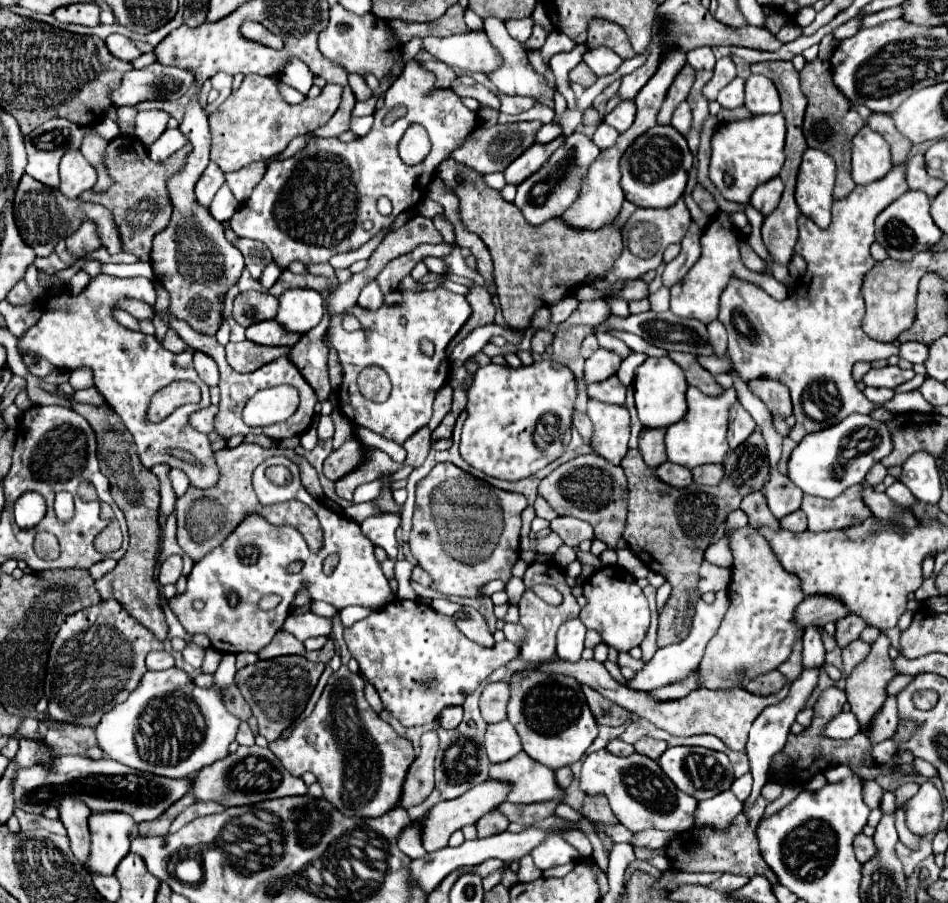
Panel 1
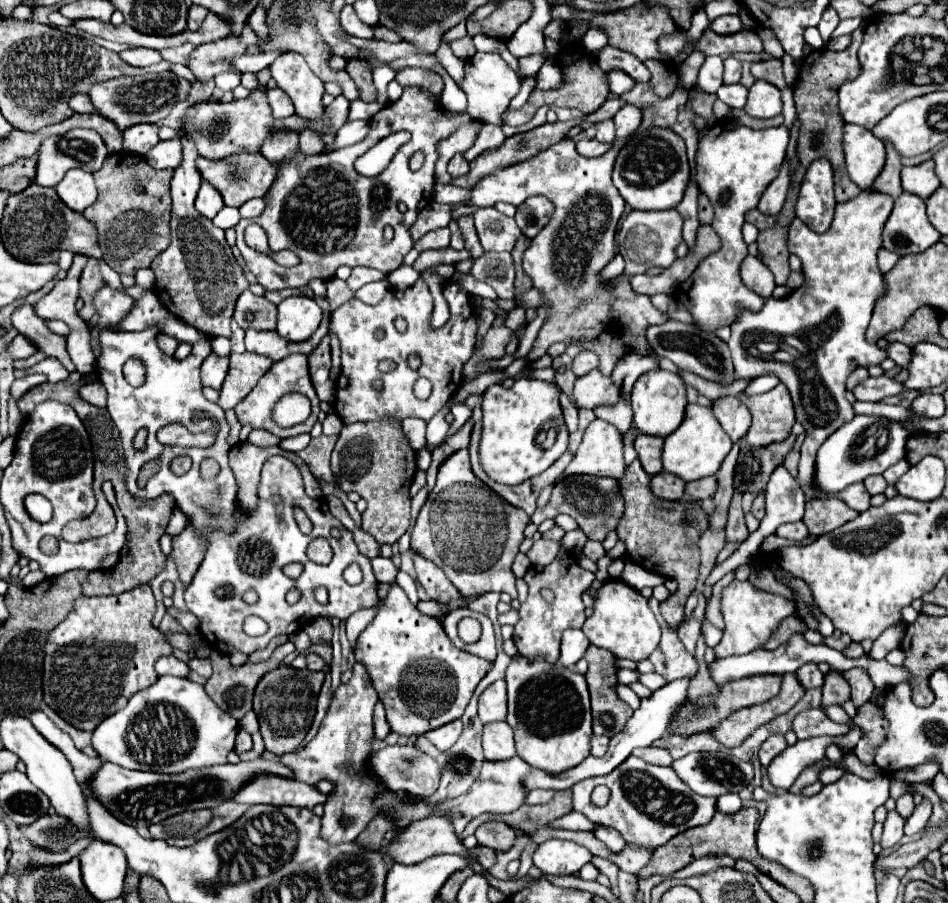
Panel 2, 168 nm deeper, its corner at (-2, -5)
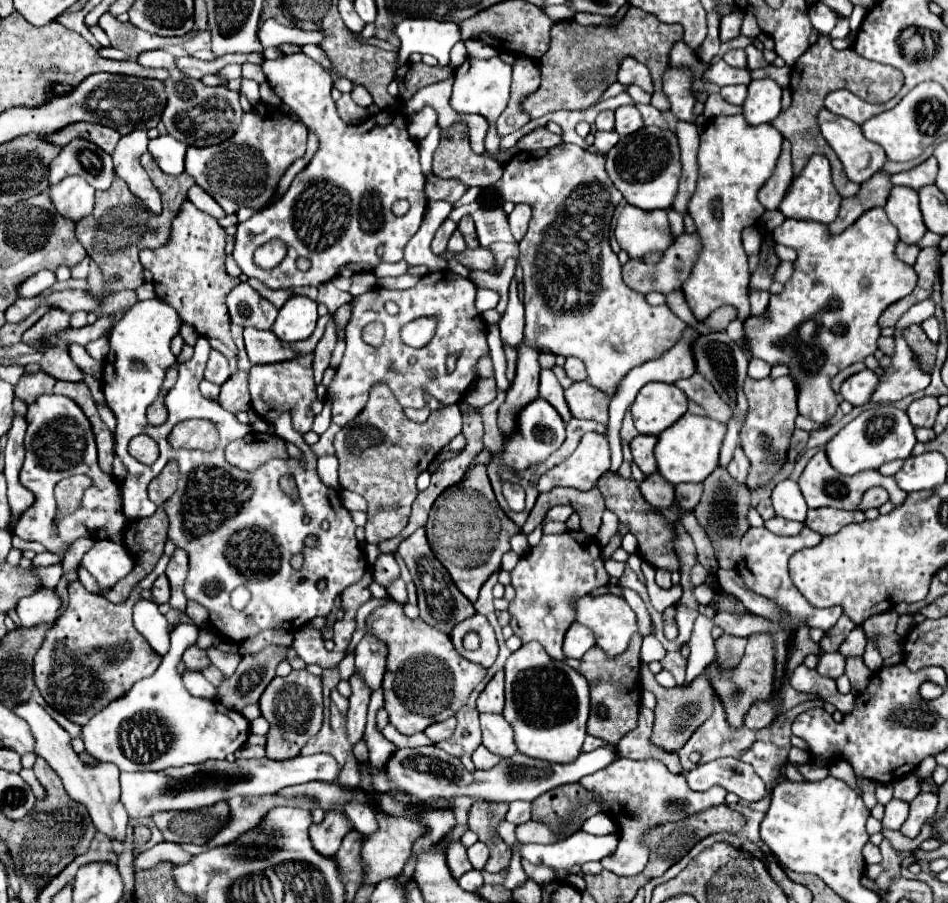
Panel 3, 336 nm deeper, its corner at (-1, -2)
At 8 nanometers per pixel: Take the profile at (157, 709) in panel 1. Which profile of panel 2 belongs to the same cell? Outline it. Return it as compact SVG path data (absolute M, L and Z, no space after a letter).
M160 676L150 688L136 692L128 700L126 708L100 722L100 726L92 734L92 746L102 760L114 762L122 768L178 774L190 768L208 768L216 764L226 764L226 756L234 748L236 732L238 732L238 722L214 704L212 698L206 696L200 684L190 682L186 678Z

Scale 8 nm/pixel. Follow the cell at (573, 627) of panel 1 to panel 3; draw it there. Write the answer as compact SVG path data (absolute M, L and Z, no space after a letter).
M573 623L565 635L565 643L563 643L563 653L565 657L575 657L581 659L591 647L595 645L595 637L593 633L581 625L581 623Z

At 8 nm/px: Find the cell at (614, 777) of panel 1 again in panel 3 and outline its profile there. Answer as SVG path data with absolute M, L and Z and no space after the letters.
M619 757L611 761L607 769L601 769L599 773L591 773L591 777L583 777L583 781L579 783L587 791L595 793L601 799L605 811L619 823L619 831L621 831L619 849L613 853L613 857L605 857L601 861L603 869L613 871L615 875L635 875L645 869L649 853L647 847L639 843L639 837L647 827L663 821L679 821L683 817L689 817L691 813L717 807L725 803L725 795L727 795L727 791L719 785L703 793L691 791L683 773L681 775L669 773L669 769L657 759L631 761Z

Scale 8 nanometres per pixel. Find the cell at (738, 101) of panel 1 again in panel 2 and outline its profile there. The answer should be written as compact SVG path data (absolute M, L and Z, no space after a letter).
M732 84L732 86L722 86L716 96L728 104L730 108L744 108L746 98L748 98L748 88L744 88L742 84Z

